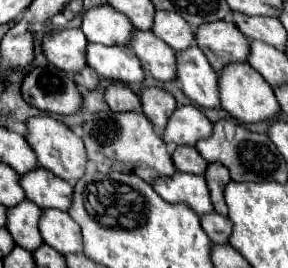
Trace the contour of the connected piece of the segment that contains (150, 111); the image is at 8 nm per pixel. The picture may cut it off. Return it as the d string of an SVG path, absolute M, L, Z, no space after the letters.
M148 87L148 89L142 91L140 101L142 101L142 111L144 111L144 115L152 121L154 131L160 133L160 131L166 127L168 117L176 111L176 101L174 101L174 97L172 97L168 91L164 91L164 89Z

